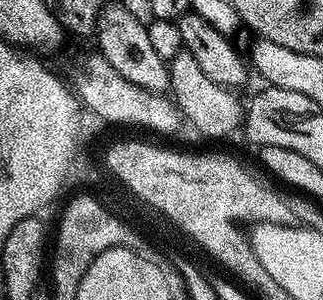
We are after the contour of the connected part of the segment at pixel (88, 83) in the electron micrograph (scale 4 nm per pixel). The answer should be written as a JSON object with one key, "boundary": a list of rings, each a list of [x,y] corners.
{"boundary":[[[98,52],[87,54],[75,66],[75,84],[73,91],[82,105],[90,109],[99,118],[107,122],[120,122],[123,126],[144,126],[147,130],[156,130],[159,134],[171,134],[181,123],[178,106],[170,97],[154,94],[141,88],[117,72]]]}

